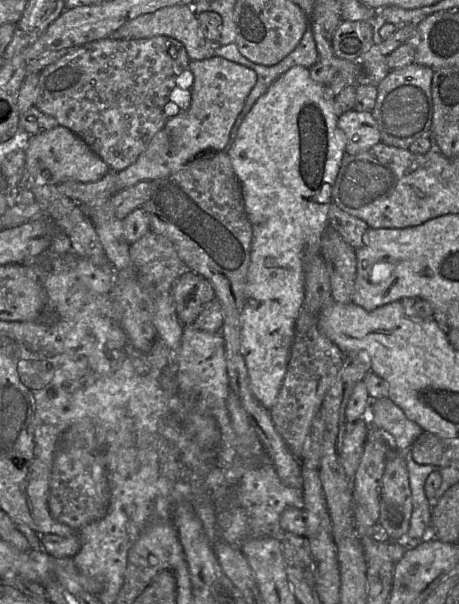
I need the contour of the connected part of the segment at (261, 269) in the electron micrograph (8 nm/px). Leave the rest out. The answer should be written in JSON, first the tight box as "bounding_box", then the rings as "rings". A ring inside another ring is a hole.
{"bounding_box":[227,66,346,410],"rings":[[[303,66],[292,67],[274,81],[266,93],[258,98],[250,112],[244,118],[235,139],[227,149],[234,172],[241,185],[245,211],[253,230],[251,258],[245,287],[245,302],[241,314],[242,354],[247,366],[251,391],[255,398],[268,410],[271,410],[274,406],[286,375],[291,348],[294,342],[296,322],[305,301],[303,256],[305,251],[320,252],[321,238],[328,227],[328,211],[332,203],[331,189],[339,172],[342,158],[346,154],[346,136],[337,125],[339,116],[334,110],[334,100],[325,98],[325,89],[326,86],[311,79],[310,69]]]}

